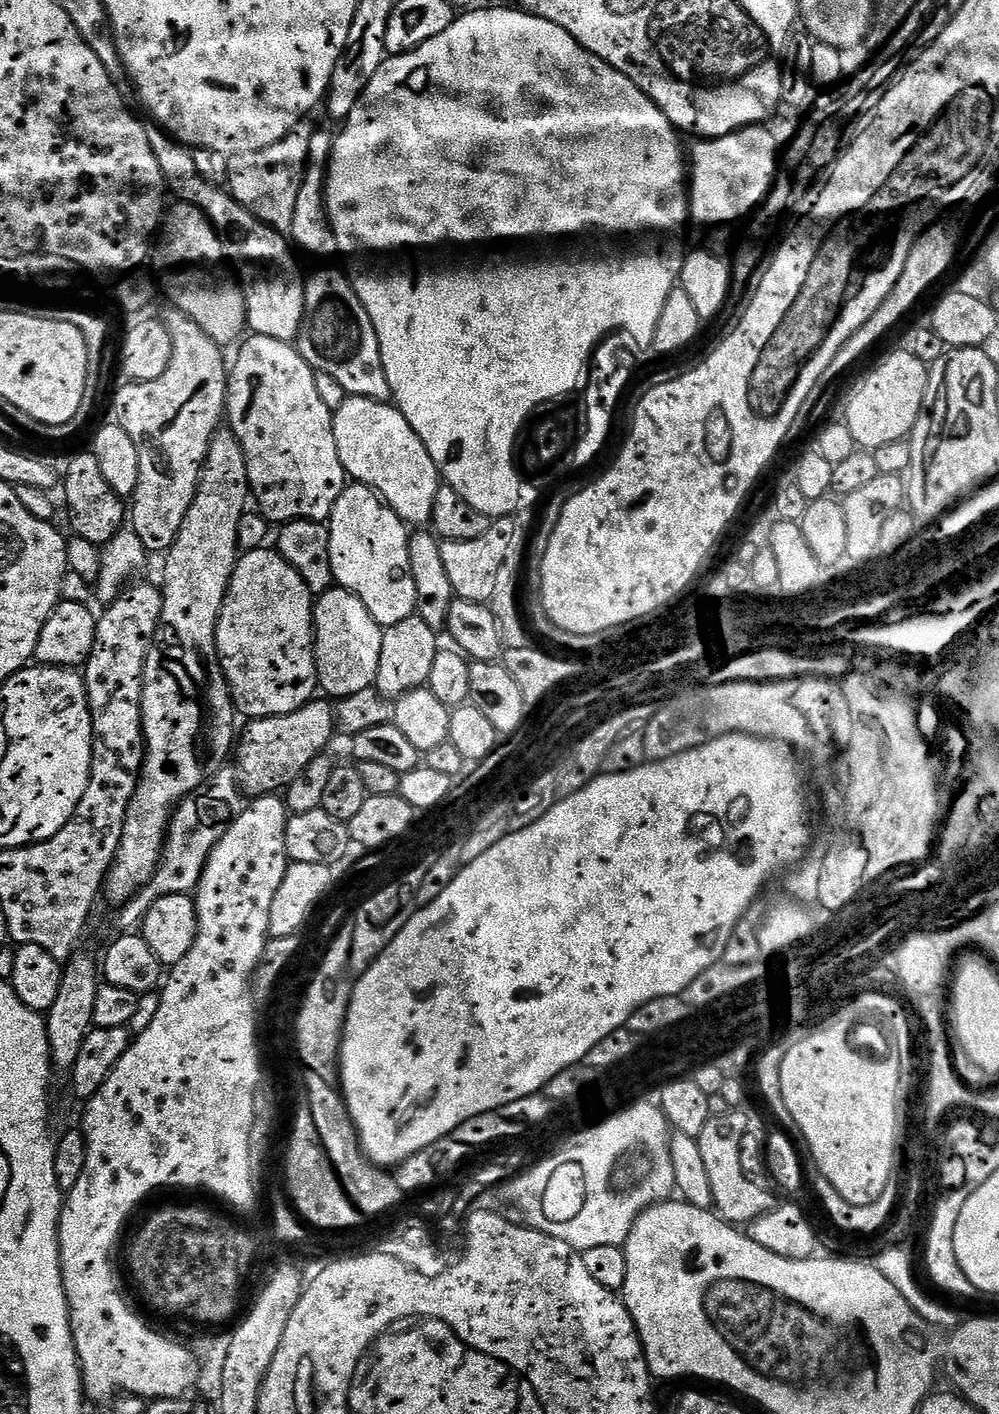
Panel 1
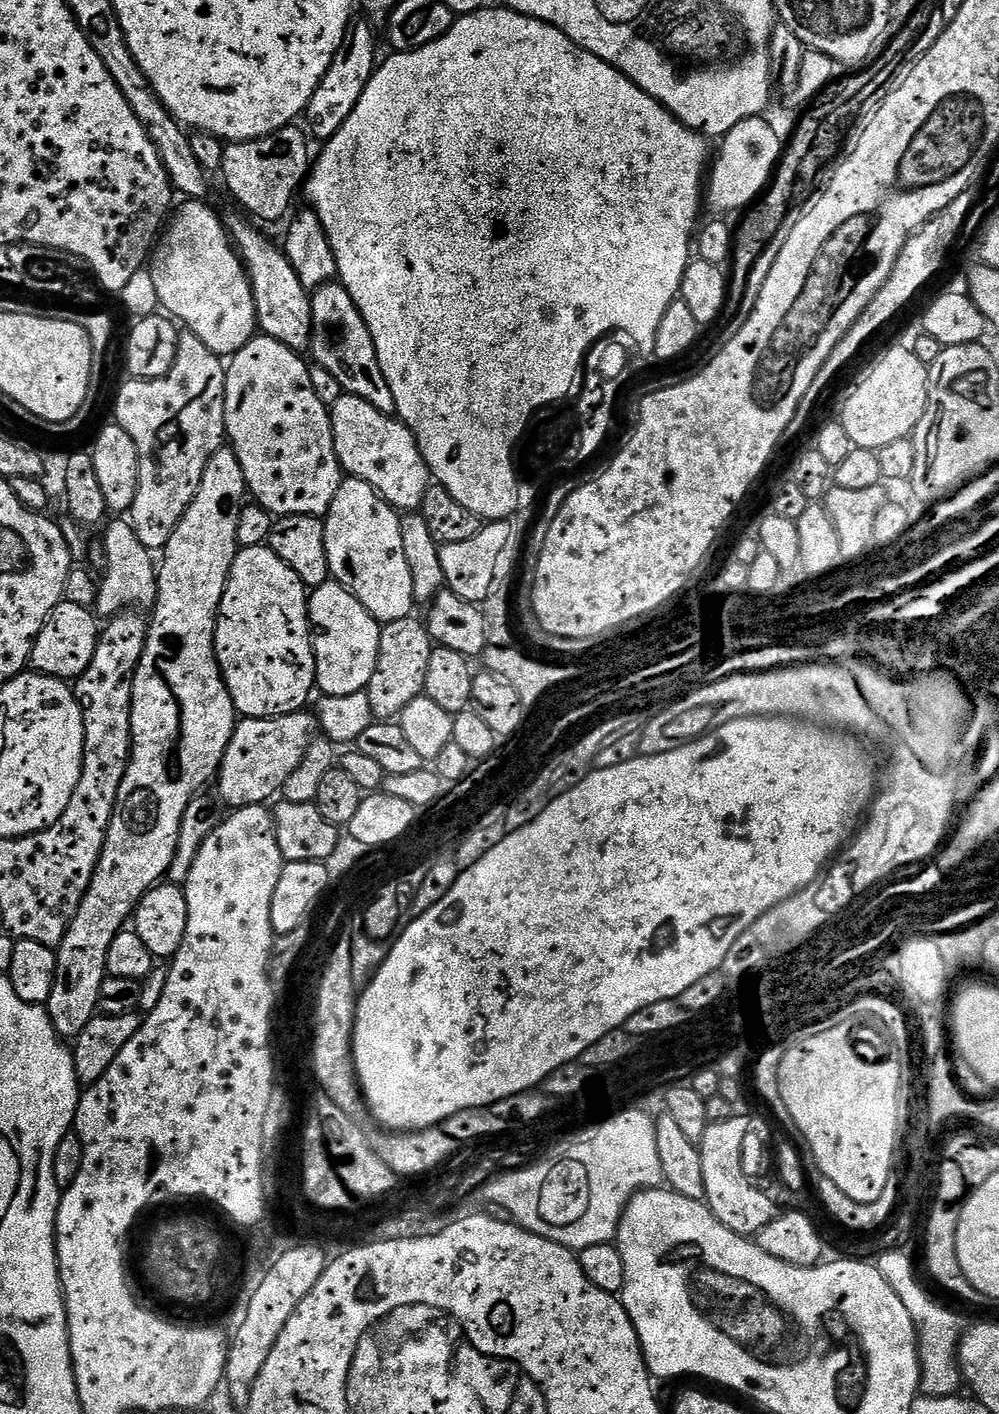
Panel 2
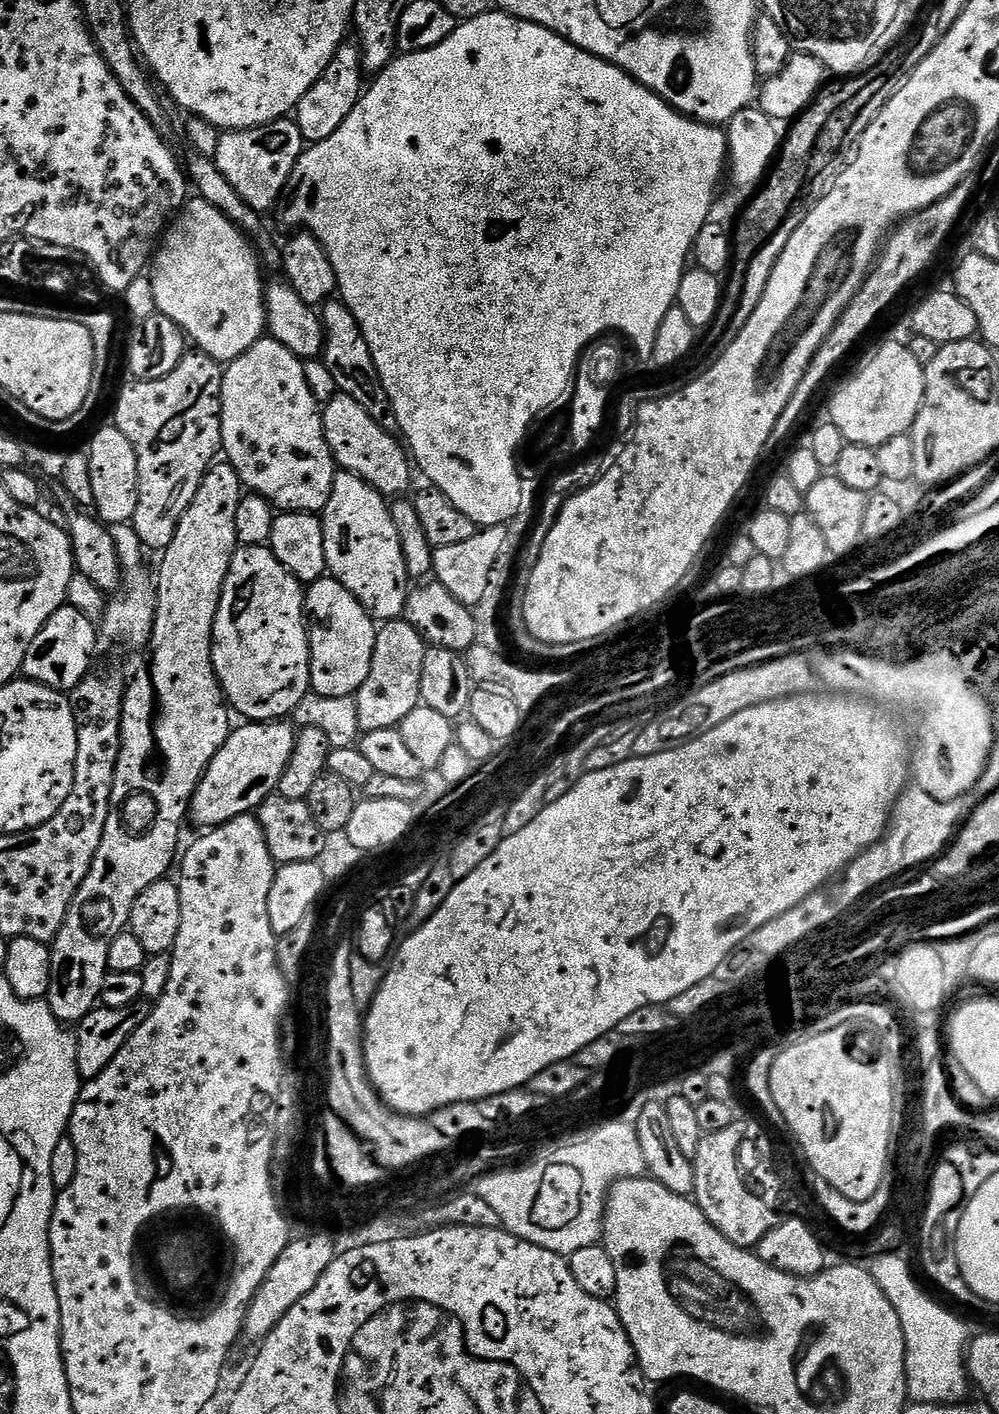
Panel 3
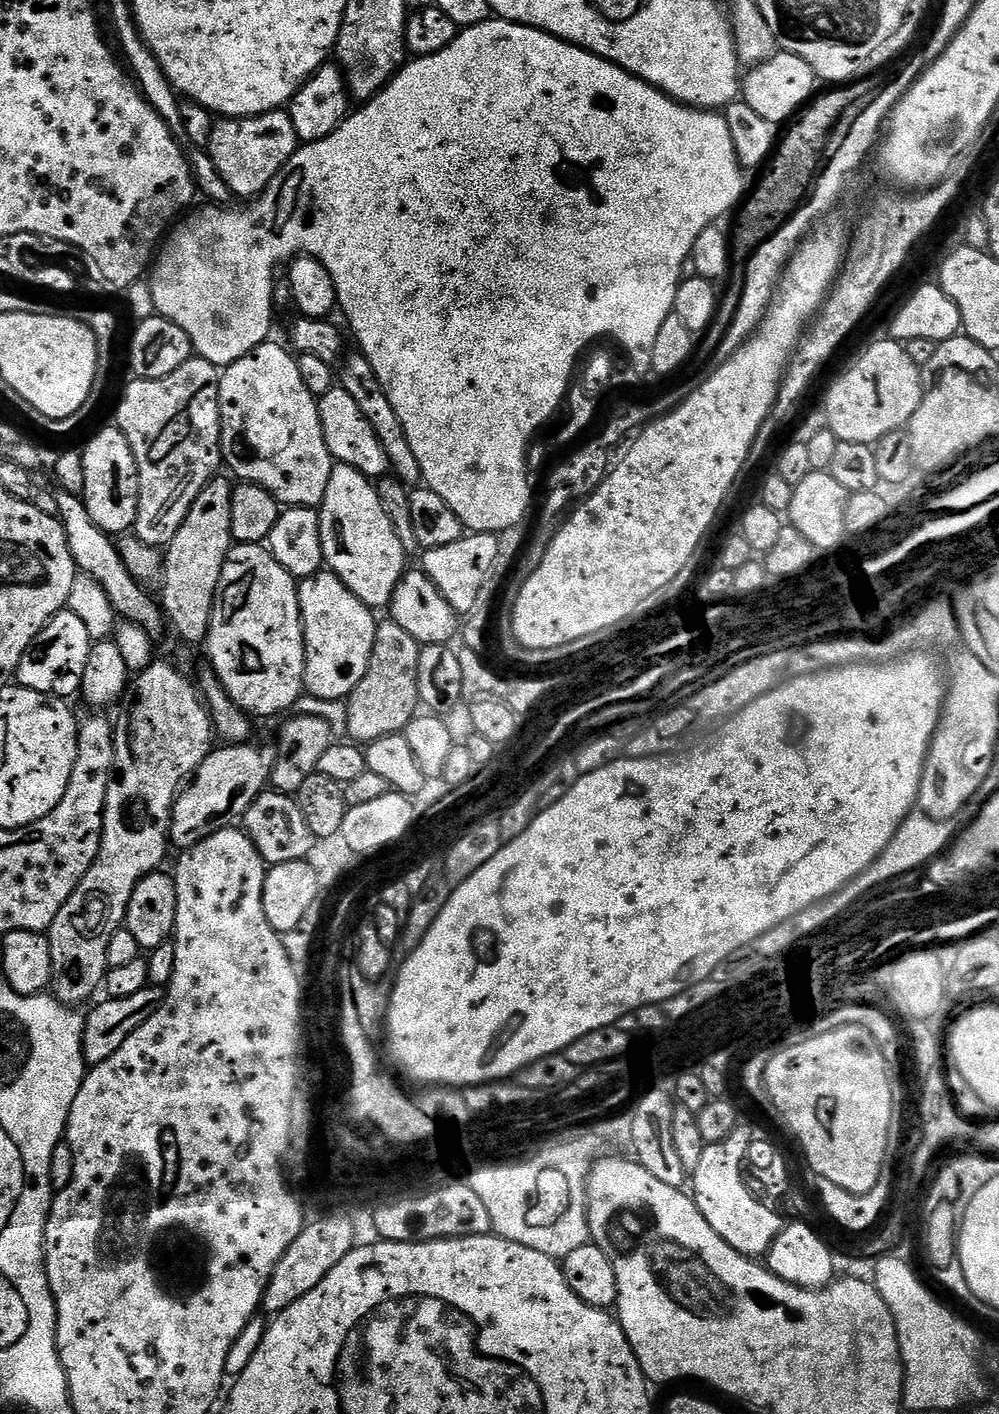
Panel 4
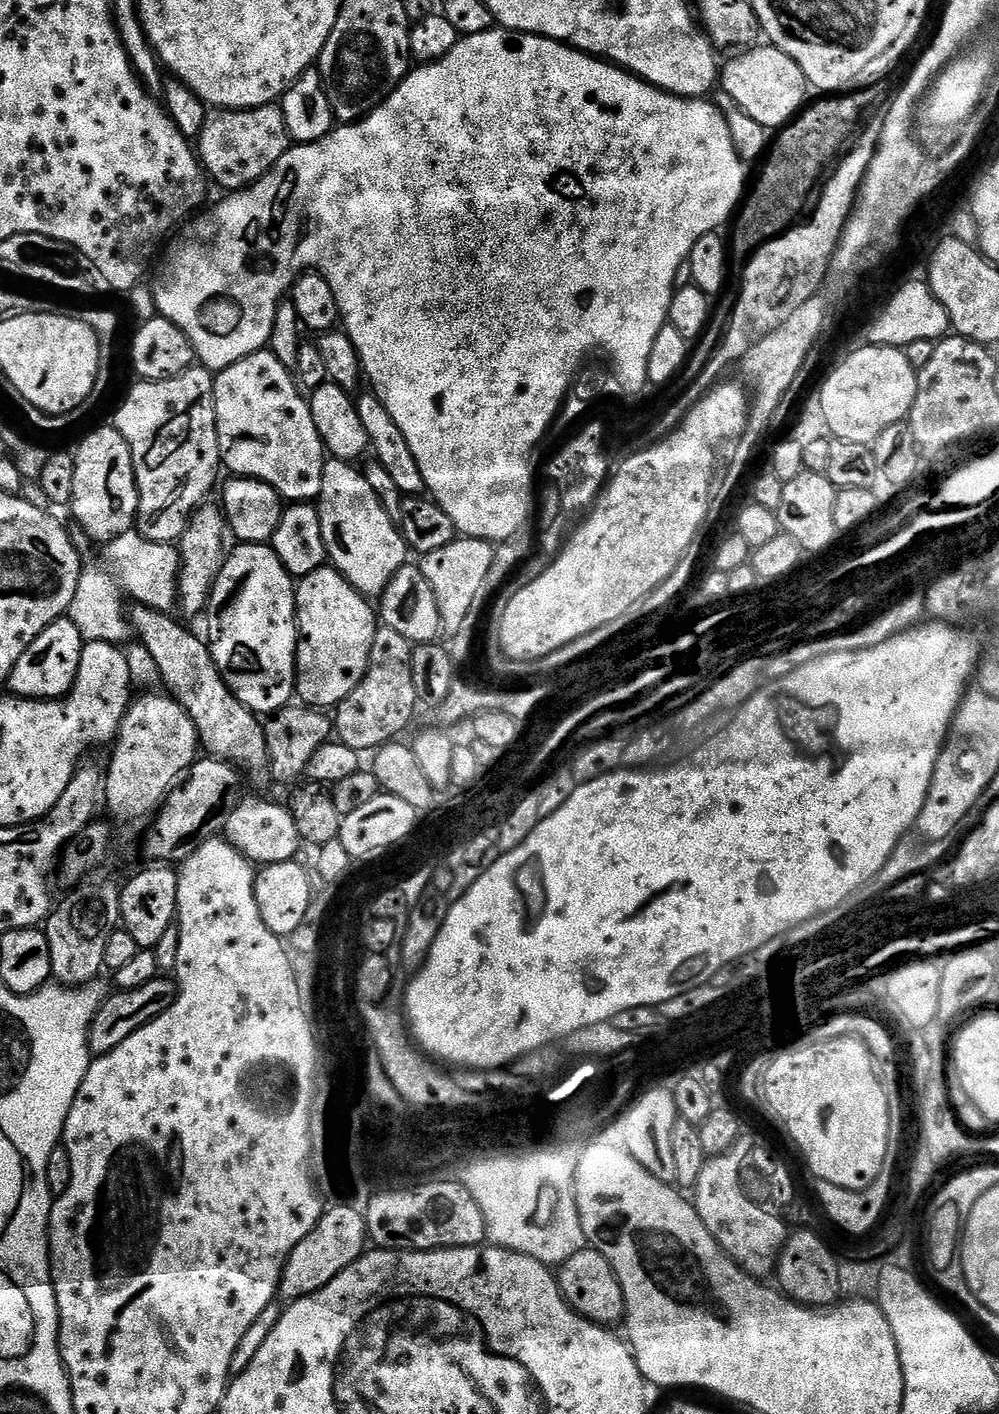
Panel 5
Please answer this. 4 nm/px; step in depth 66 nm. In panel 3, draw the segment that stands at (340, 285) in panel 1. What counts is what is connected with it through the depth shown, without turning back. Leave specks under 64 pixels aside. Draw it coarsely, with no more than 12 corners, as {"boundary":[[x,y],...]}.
{"boundary":[[319,309],[322,359],[337,389],[396,434],[390,398],[350,310]]}

